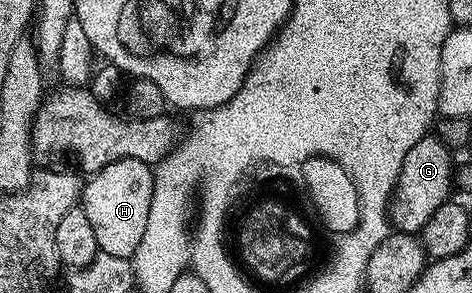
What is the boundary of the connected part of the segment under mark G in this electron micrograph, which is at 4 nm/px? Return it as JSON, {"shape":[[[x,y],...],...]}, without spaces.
{"shape":[[[427,135],[407,151],[407,159],[403,159],[403,167],[399,171],[399,179],[393,188],[393,196],[389,198],[389,209],[391,210],[391,225],[398,233],[420,234],[421,228],[443,207],[443,203],[450,200],[455,189],[455,164],[453,165],[454,154],[448,145],[443,144],[441,138],[436,135]]]}

